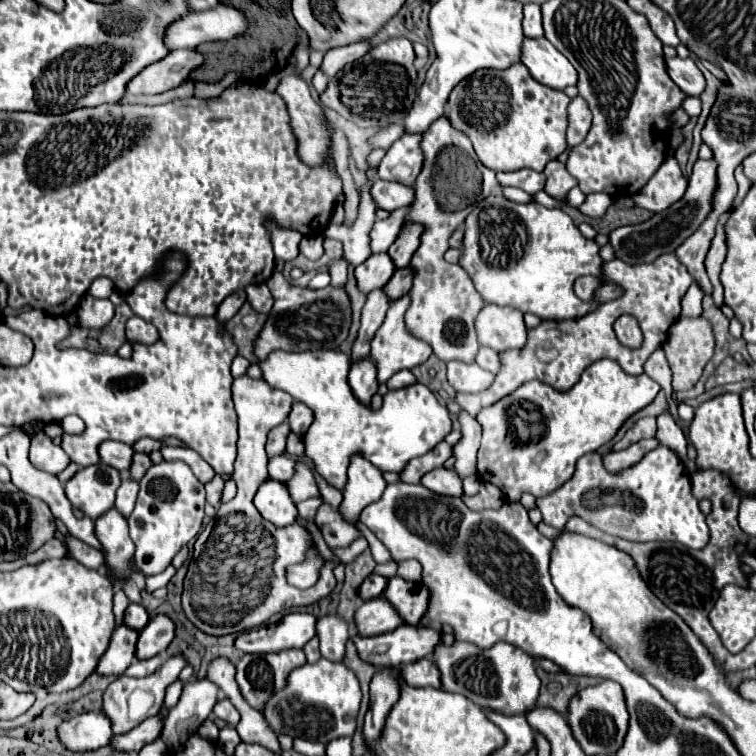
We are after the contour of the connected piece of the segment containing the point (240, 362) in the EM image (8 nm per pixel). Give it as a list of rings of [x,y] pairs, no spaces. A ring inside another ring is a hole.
[[[237,355],[231,365],[231,374],[233,378],[237,378],[241,375],[244,375],[249,368],[251,363],[244,357]]]

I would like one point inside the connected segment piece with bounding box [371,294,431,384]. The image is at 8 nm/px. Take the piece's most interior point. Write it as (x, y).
(393, 348)

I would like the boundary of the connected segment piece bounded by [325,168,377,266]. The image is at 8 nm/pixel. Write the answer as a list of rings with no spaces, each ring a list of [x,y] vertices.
[[[371,168],[365,174],[367,174],[367,184],[361,186],[361,204],[359,204],[357,222],[351,228],[347,228],[343,224],[329,224],[325,228],[325,232],[341,232],[341,236],[337,240],[343,242],[343,258],[347,262],[353,262],[355,266],[359,266],[371,254],[369,232],[377,220],[377,216],[375,216],[377,206],[375,206],[375,202],[371,202],[371,192],[369,192],[369,188],[373,186],[373,182],[377,178],[377,168]]]

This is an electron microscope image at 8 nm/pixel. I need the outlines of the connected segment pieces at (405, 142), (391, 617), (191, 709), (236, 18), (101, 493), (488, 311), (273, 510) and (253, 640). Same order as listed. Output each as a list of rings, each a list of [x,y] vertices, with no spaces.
[[[405,134],[383,156],[379,164],[379,178],[413,186],[423,166],[423,150],[419,146],[423,134]]]
[[[383,596],[365,600],[363,606],[355,612],[355,624],[361,636],[377,636],[389,630],[395,630],[403,624],[403,618]]]
[[[197,680],[189,682],[183,688],[183,694],[175,708],[169,710],[167,724],[163,728],[163,742],[171,752],[183,748],[187,738],[209,718],[215,702],[217,702],[219,688],[211,680]]]
[[[219,4],[211,10],[189,14],[189,18],[181,18],[167,30],[167,46],[171,50],[177,48],[197,48],[203,42],[231,40],[235,36],[245,34],[249,28],[247,16],[229,4]]]
[[[103,462],[77,470],[65,484],[65,492],[73,508],[85,512],[91,520],[113,508],[115,492],[121,486],[121,472]]]
[[[487,304],[479,312],[475,326],[481,346],[493,348],[497,352],[521,350],[525,346],[527,328],[523,322],[523,314],[515,308]]]
[[[267,480],[255,494],[255,508],[275,526],[289,526],[297,520],[297,504],[291,500],[285,482]]]
[[[287,614],[275,626],[244,631],[237,636],[235,648],[249,654],[267,654],[287,648],[303,648],[315,636],[317,618],[311,614]]]

